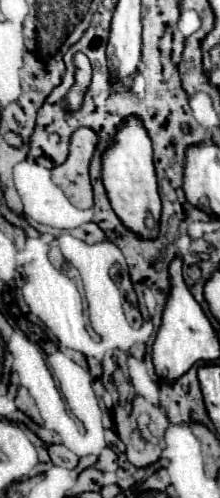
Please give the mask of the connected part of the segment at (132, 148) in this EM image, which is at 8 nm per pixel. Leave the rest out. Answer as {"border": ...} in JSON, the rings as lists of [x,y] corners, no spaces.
{"border":[[[126,117],[114,137],[112,145],[102,153],[102,181],[112,203],[112,209],[118,213],[120,221],[134,229],[134,233],[142,233],[142,237],[158,235],[158,217],[160,217],[160,195],[156,185],[156,171],[152,161],[152,141],[148,131],[144,129],[140,117]]]}

